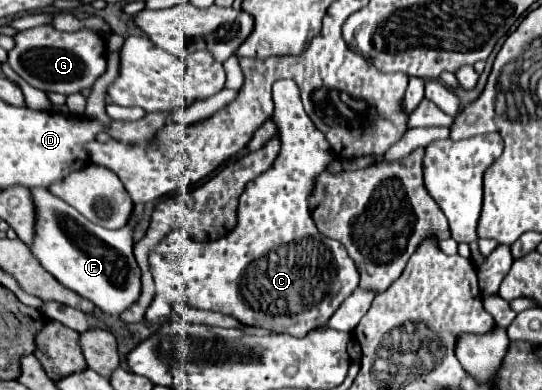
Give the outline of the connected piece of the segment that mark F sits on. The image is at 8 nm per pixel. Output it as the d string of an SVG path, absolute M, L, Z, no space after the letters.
M31 191L31 193L33 193L33 199L37 203L39 221L41 221L41 229L35 235L35 247L31 247L31 251L37 255L39 263L61 285L65 285L67 289L89 299L101 313L111 315L111 317L119 317L141 295L141 271L139 271L139 265L135 263L135 257L133 257L135 225L127 223L125 227L111 231L111 229L105 229L101 225L91 223L89 219L79 215L73 207L67 207L67 203L63 203L61 199L55 199L55 195L51 195L49 191Z

